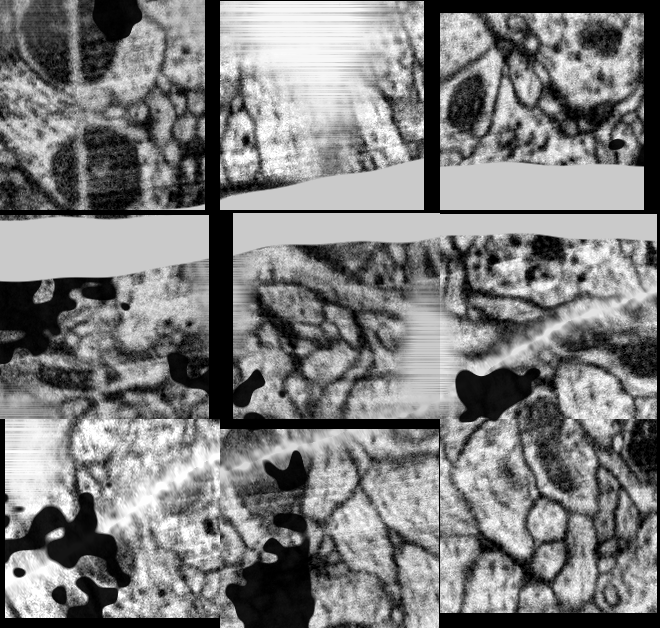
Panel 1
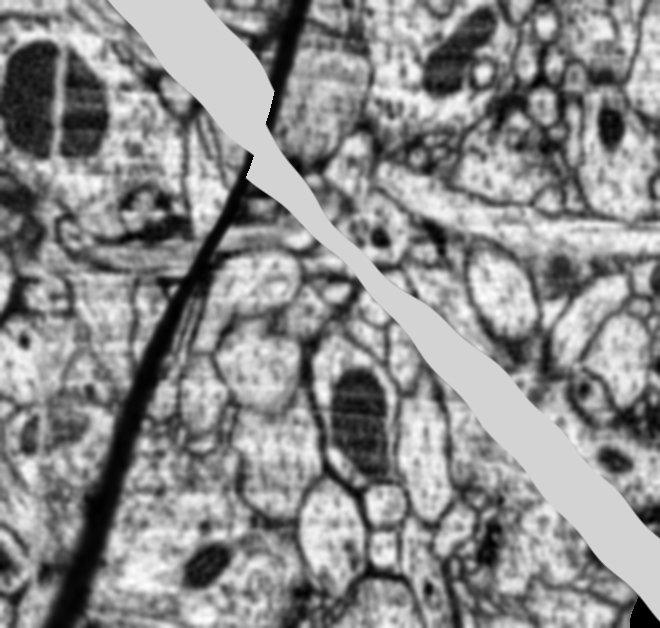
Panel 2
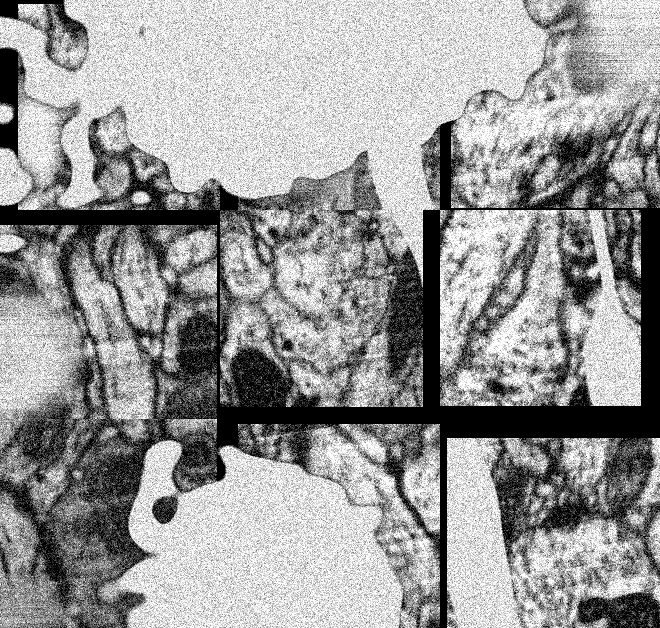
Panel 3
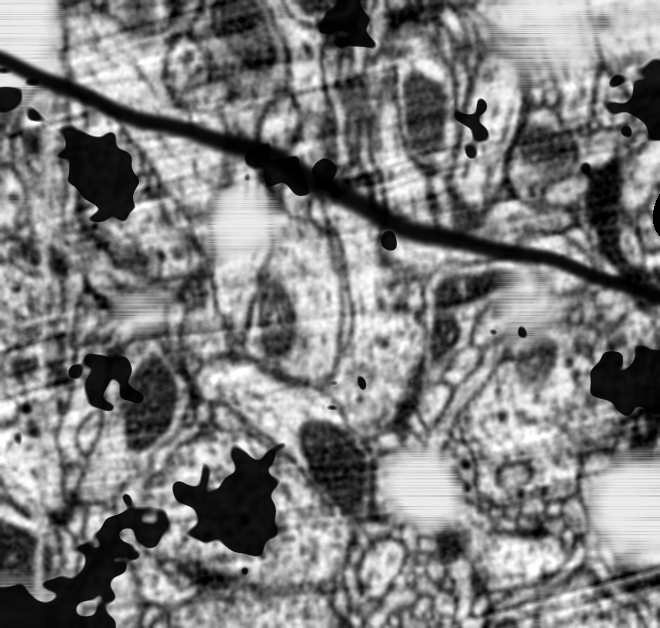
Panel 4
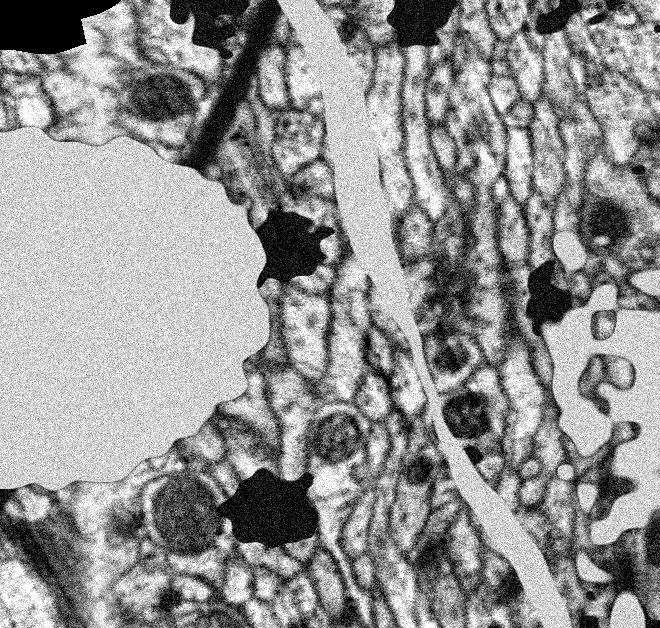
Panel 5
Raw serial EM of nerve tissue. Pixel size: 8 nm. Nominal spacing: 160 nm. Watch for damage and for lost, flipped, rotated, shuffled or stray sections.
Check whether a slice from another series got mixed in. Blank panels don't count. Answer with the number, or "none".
5

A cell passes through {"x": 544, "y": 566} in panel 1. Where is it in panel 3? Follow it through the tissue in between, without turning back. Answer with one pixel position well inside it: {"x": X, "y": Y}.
{"x": 116, "y": 181}

